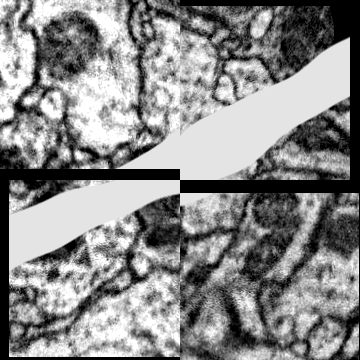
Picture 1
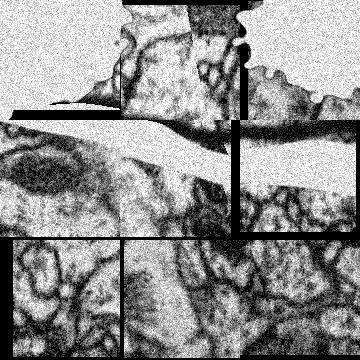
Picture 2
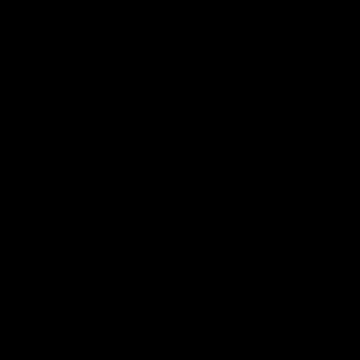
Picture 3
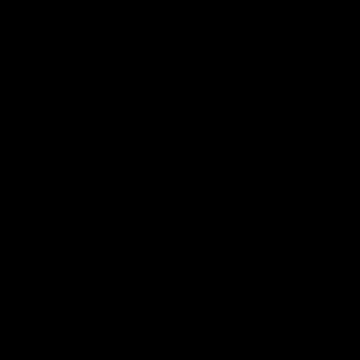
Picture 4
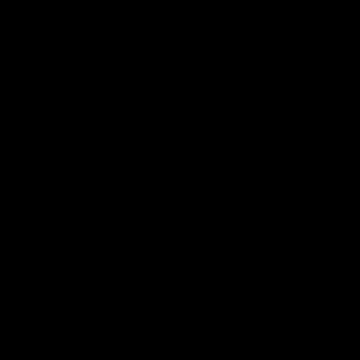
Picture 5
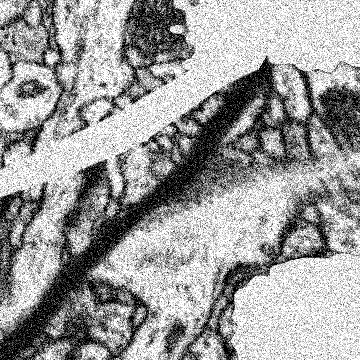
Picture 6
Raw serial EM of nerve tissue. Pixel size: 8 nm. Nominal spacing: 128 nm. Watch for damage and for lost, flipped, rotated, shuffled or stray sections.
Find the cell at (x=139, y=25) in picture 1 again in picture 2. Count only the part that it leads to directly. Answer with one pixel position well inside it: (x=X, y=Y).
(x=228, y=62)

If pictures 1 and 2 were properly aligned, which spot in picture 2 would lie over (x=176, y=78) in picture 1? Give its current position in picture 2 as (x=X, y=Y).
(x=176, y=109)

